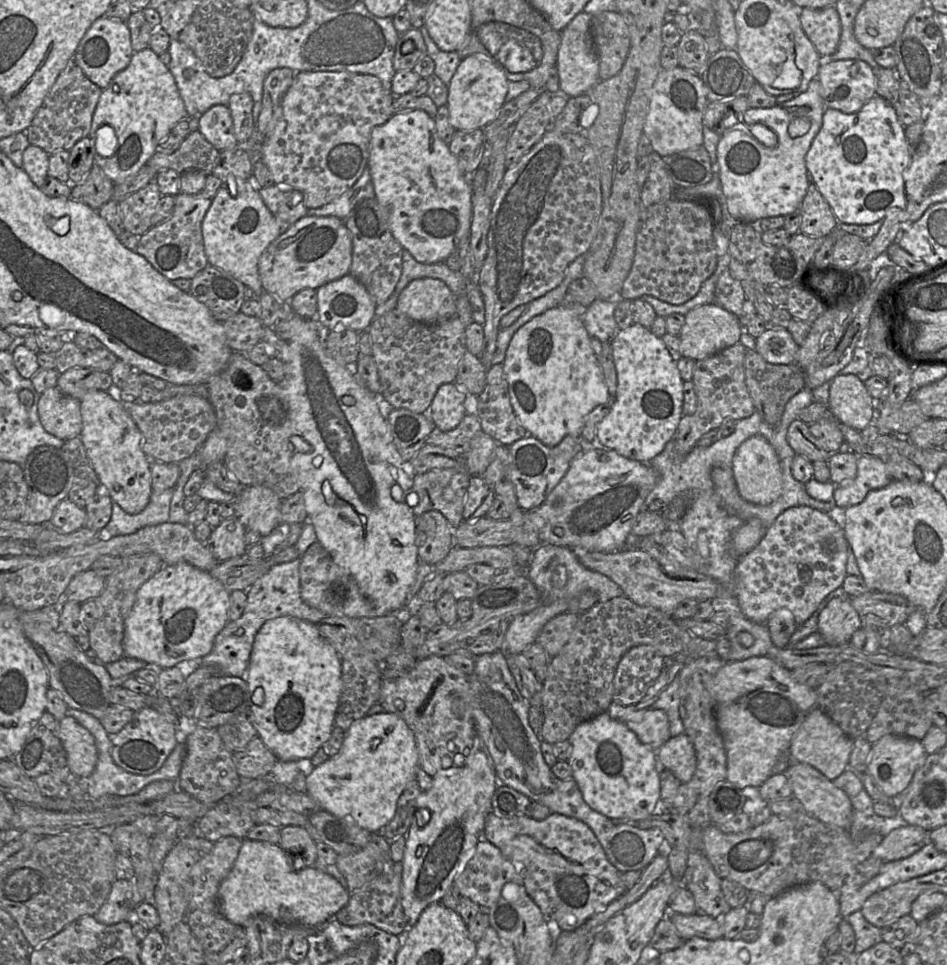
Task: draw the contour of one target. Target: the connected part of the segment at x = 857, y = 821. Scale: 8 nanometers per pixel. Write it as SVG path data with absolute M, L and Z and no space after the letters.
M864 788L851 799L853 814L848 831L854 839L869 833L885 837L893 829L905 824L898 816L883 818L877 815L873 809L873 803L873 799Z

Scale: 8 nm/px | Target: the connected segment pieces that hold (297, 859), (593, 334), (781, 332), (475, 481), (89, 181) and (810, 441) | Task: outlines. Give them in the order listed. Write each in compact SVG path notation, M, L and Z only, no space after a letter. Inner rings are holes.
M288 825L281 827L278 845L294 860L294 869L313 867L318 858L315 841L304 827Z
M619 297L614 300L596 299L583 316L585 328L591 338L602 343L611 341L618 327L614 318Z
M768 327L756 338L756 351L771 364L796 363L799 347L787 329Z
M471 476L464 501L463 521L475 521L485 517L494 498L495 494L482 476Z
M93 164L84 180L71 188L70 198L98 210L112 199L113 185L104 171Z
M799 419L791 422L787 431L787 441L795 454L801 455L811 462L827 462L831 454L826 451L809 431L809 425Z

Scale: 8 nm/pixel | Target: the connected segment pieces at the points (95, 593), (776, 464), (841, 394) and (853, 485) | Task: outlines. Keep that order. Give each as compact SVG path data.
M91 568L75 575L64 593L63 601L75 601L83 603L90 599L96 599L105 587L106 577L98 575Z
M752 436L737 448L732 461L732 473L740 496L750 503L768 505L782 492L780 460L774 448L762 436Z
M837 375L830 381L828 408L842 424L859 432L876 418L879 399L872 399L856 375Z
M859 456L855 478L849 483L836 485L832 501L836 507L843 510L863 501L871 490L883 488L892 481L895 480L882 459Z

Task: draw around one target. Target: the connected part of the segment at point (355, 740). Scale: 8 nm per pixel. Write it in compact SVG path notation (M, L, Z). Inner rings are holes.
M383 712L364 716L352 723L345 732L339 752L321 765L303 771L306 775L307 794L322 810L338 818L348 818L371 833L382 833L382 829L393 819L396 805L407 784L416 778L419 754L413 732L406 722L394 713Z

